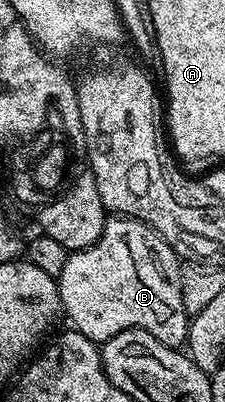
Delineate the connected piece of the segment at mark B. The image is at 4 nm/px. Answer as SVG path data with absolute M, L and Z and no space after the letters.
M115 215L107 219L100 238L92 246L71 252L57 276L61 311L71 320L73 331L95 342L105 342L129 328L152 334L164 346L181 349L188 340L188 317L180 298L180 261L176 253L147 224L131 216Z

